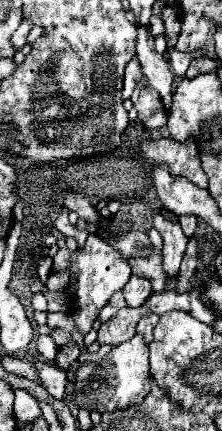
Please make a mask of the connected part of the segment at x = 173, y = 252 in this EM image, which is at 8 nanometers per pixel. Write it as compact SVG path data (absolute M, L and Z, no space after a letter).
M159 213L153 215L153 225L163 237L163 265L165 265L165 273L169 273L169 277L173 277L173 273L179 271L179 265L181 265L181 259L185 255L185 247L187 247L189 239L181 231L179 223L169 223Z

